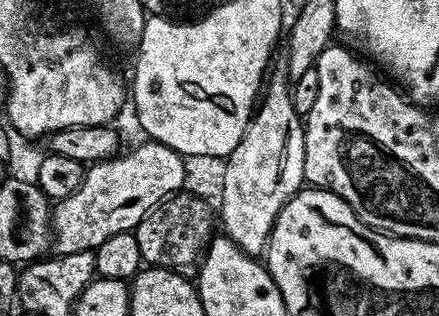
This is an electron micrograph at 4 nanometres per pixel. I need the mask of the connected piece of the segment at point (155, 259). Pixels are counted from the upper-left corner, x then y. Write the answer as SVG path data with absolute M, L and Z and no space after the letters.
M181 191L165 197L137 223L134 230L142 259L149 266L195 278L200 271L200 262L204 260L204 252L214 236L212 217L214 221L213 206L194 193Z

